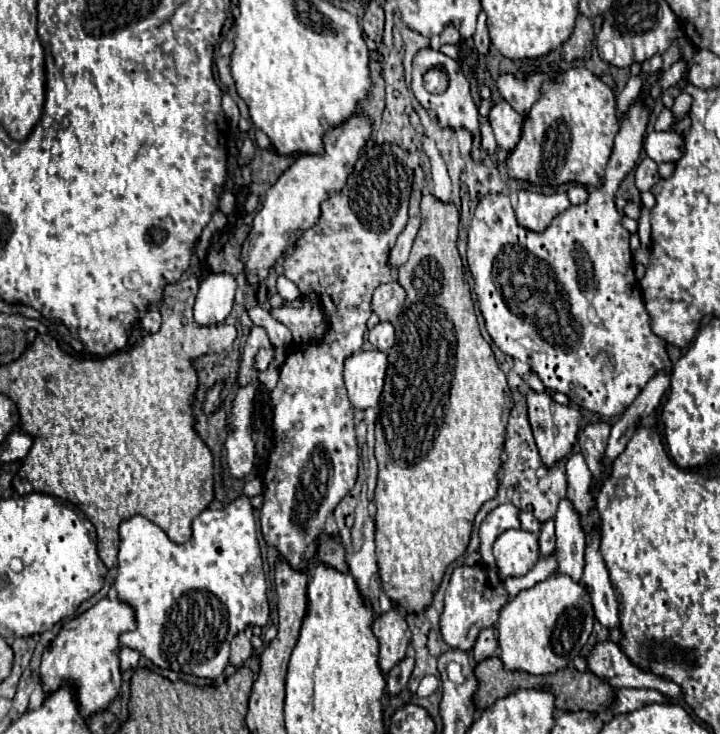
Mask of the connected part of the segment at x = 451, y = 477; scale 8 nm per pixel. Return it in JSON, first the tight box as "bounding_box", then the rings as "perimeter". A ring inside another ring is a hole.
{"bounding_box":[376,193,514,613],"perimeter":[[[424,193],[422,227],[410,259],[398,269],[398,283],[406,291],[406,305],[396,323],[396,343],[388,351],[390,369],[376,419],[376,559],[382,589],[406,613],[424,613],[434,599],[450,563],[466,553],[474,517],[480,507],[498,495],[498,471],[506,423],[514,402],[506,375],[496,365],[490,345],[482,339],[470,285],[456,249],[458,209]]]}

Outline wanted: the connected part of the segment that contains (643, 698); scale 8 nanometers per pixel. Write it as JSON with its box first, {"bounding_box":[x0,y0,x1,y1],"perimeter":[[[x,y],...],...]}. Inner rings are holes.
{"bounding_box":[614,689,666,713],"perimeter":[[[618,689],[614,713],[628,713],[644,707],[644,703],[664,703],[666,697],[656,689]]]}

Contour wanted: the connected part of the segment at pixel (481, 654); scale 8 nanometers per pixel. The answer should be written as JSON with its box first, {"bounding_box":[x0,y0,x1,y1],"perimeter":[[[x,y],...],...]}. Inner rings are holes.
{"bounding_box":[472,627,498,663],"perimeter":[[[494,627],[484,629],[484,631],[480,631],[480,635],[478,635],[478,639],[476,639],[476,645],[474,645],[474,649],[472,649],[472,659],[474,659],[476,663],[480,663],[480,661],[492,657],[492,655],[496,653],[496,649],[498,649],[498,639],[496,639]]]}

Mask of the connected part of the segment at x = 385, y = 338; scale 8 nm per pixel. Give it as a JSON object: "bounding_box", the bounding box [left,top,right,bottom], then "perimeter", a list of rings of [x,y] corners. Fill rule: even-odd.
{"bounding_box":[368,321,394,351],"perimeter":[[[380,321],[374,329],[368,331],[368,339],[374,349],[378,351],[388,351],[394,343],[394,327],[388,321]]]}

